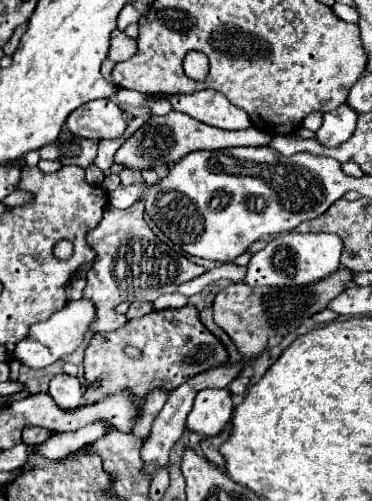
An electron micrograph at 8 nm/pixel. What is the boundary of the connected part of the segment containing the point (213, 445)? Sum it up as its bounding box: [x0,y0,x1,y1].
[201,424,231,466]

